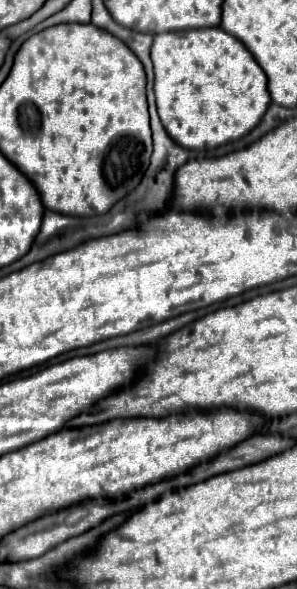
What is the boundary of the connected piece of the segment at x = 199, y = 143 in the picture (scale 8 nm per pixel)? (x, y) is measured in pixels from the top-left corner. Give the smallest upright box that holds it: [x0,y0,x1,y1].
[154,28,270,148]

